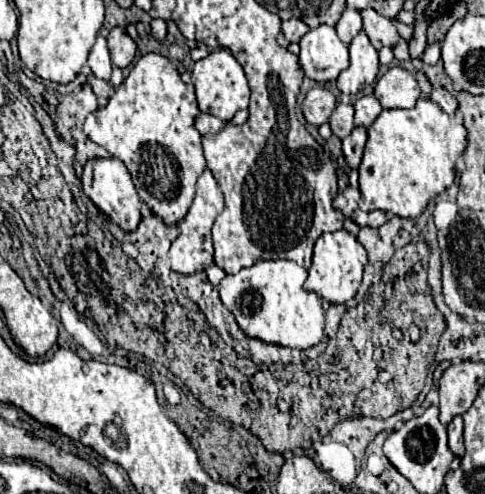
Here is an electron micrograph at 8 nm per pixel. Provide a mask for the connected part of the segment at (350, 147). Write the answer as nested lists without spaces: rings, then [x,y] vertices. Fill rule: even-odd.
[[[355,127],[355,129],[351,131],[351,135],[343,139],[343,155],[345,155],[347,163],[349,163],[353,169],[357,169],[359,163],[361,163],[365,141],[367,141],[367,129],[365,129],[365,127]]]

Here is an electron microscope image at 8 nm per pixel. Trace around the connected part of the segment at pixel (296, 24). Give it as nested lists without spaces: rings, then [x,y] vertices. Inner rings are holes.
[[[289,19],[289,21],[283,21],[281,31],[291,43],[297,43],[309,31],[309,27],[301,19]]]

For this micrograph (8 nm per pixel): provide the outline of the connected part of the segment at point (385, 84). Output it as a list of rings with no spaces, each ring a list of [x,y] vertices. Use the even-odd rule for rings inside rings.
[[[391,67],[381,75],[375,85],[375,97],[383,105],[383,109],[409,109],[415,107],[421,91],[413,73],[403,67]]]

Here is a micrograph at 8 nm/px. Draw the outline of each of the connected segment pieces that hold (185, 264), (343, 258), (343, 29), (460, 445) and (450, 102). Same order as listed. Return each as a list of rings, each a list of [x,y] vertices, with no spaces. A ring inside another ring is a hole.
[[[205,169],[199,179],[197,179],[197,193],[193,199],[193,205],[189,209],[189,213],[185,215],[183,223],[181,223],[181,235],[173,241],[171,251],[169,251],[169,259],[171,259],[171,269],[191,275],[195,271],[205,269],[207,265],[213,263],[213,243],[211,243],[211,227],[215,223],[215,217],[223,211],[223,195],[219,189],[217,179],[213,177],[213,173],[209,169]]]
[[[345,229],[325,233],[315,243],[313,265],[309,269],[305,289],[315,291],[317,295],[327,299],[329,303],[345,303],[357,293],[365,265],[367,265],[367,251],[365,251],[365,247],[361,247],[357,237],[353,237]]]
[[[345,9],[341,19],[339,19],[339,23],[335,25],[339,39],[345,45],[351,43],[351,39],[361,31],[361,27],[363,27],[363,19],[361,19],[361,13],[355,11],[355,9]]]
[[[457,415],[457,419],[453,419],[447,429],[449,429],[449,449],[455,455],[461,457],[465,453],[465,443],[463,443],[463,417]]]
[[[437,87],[437,89],[433,89],[433,93],[431,93],[431,101],[433,103],[437,103],[445,113],[449,113],[449,115],[453,115],[455,111],[457,111],[457,99],[445,89],[445,87]]]

